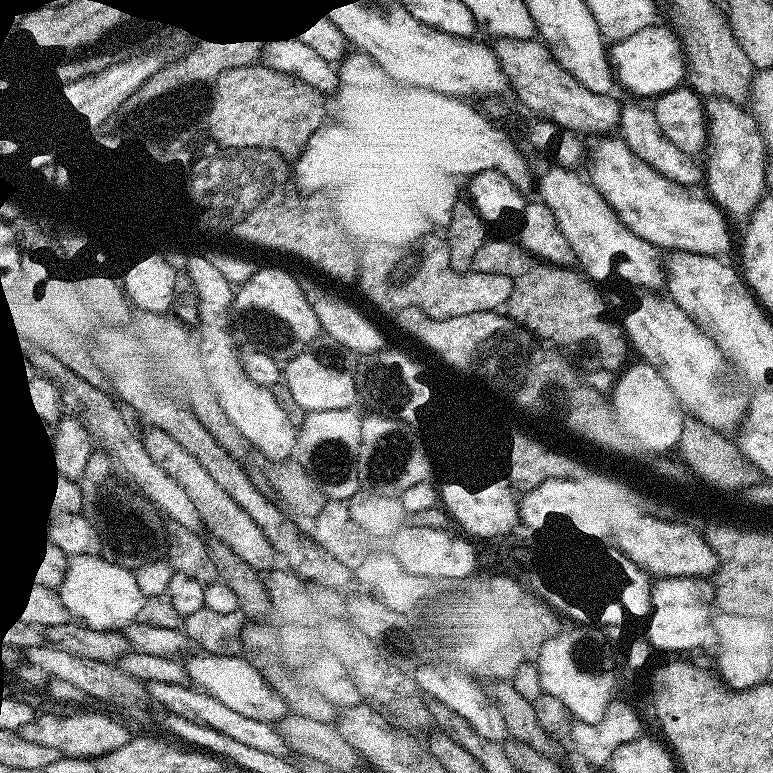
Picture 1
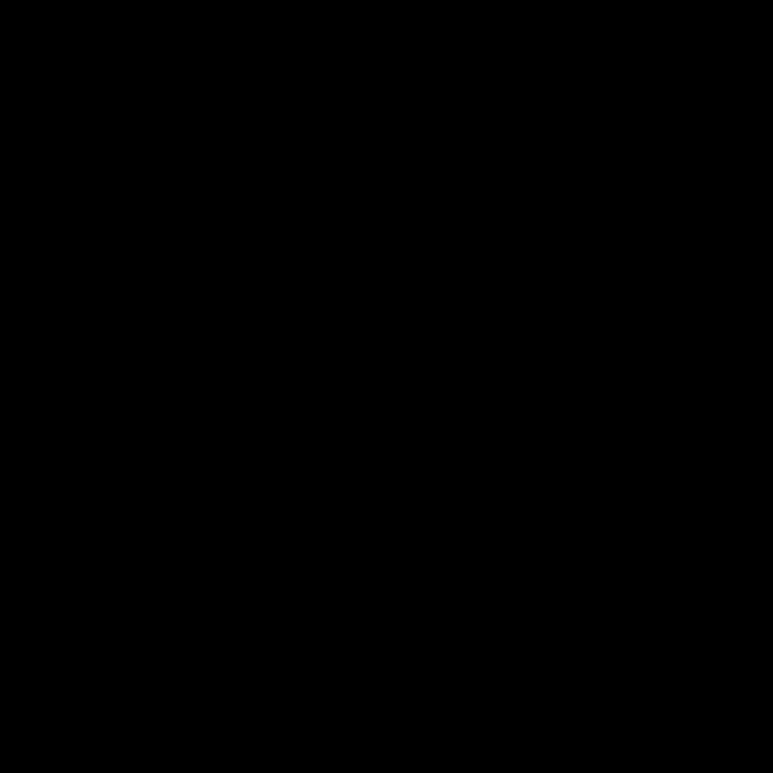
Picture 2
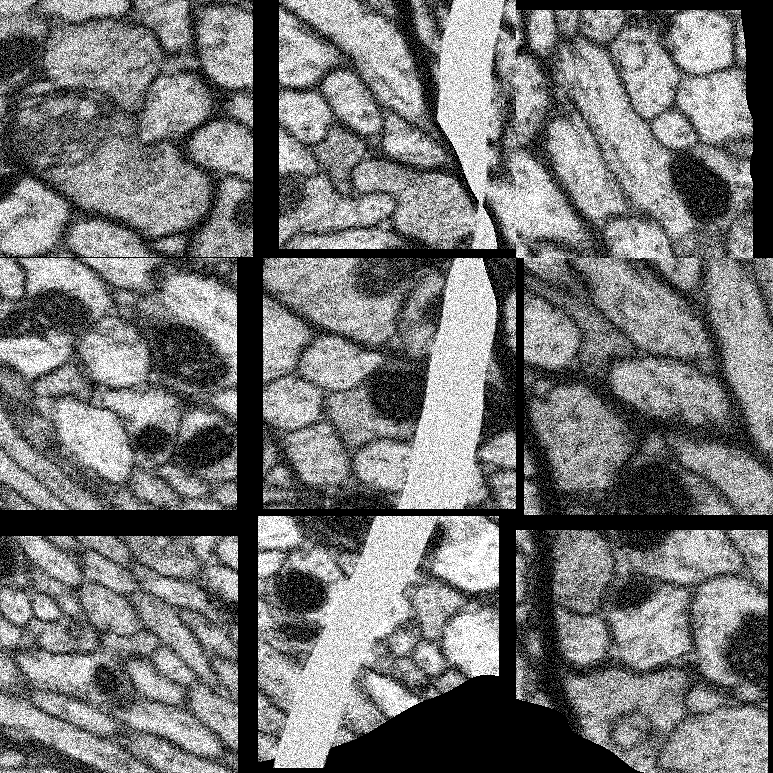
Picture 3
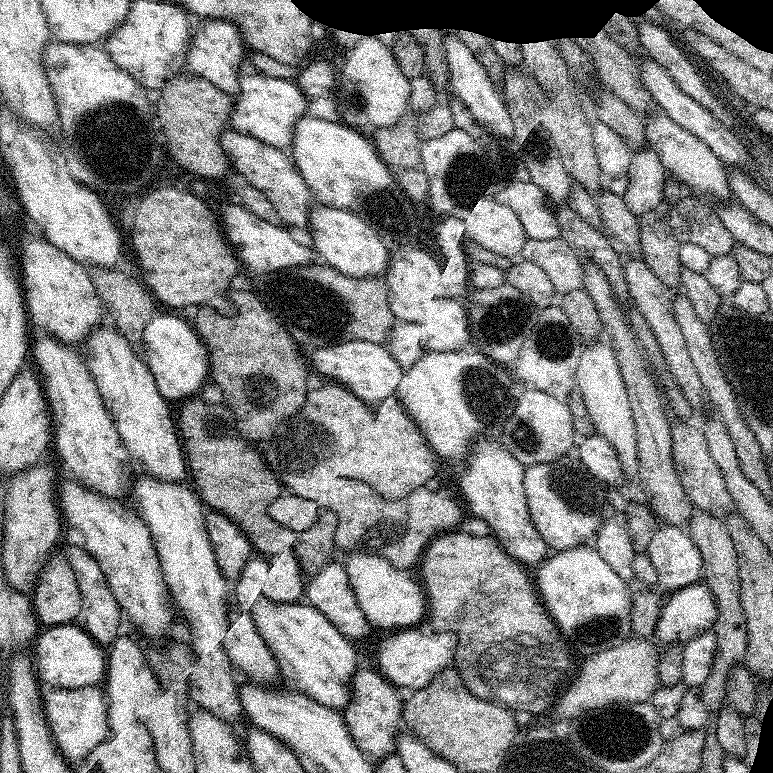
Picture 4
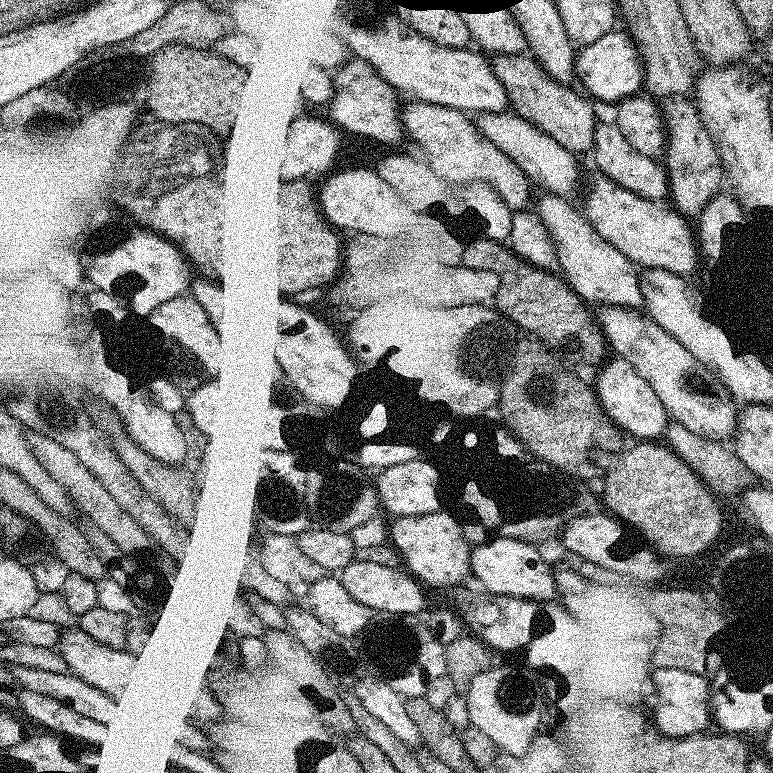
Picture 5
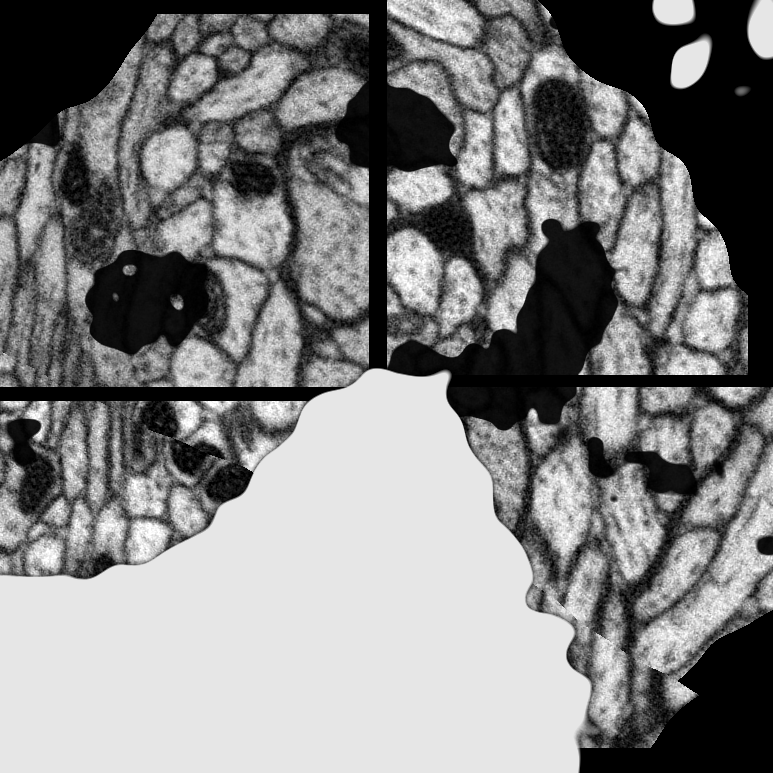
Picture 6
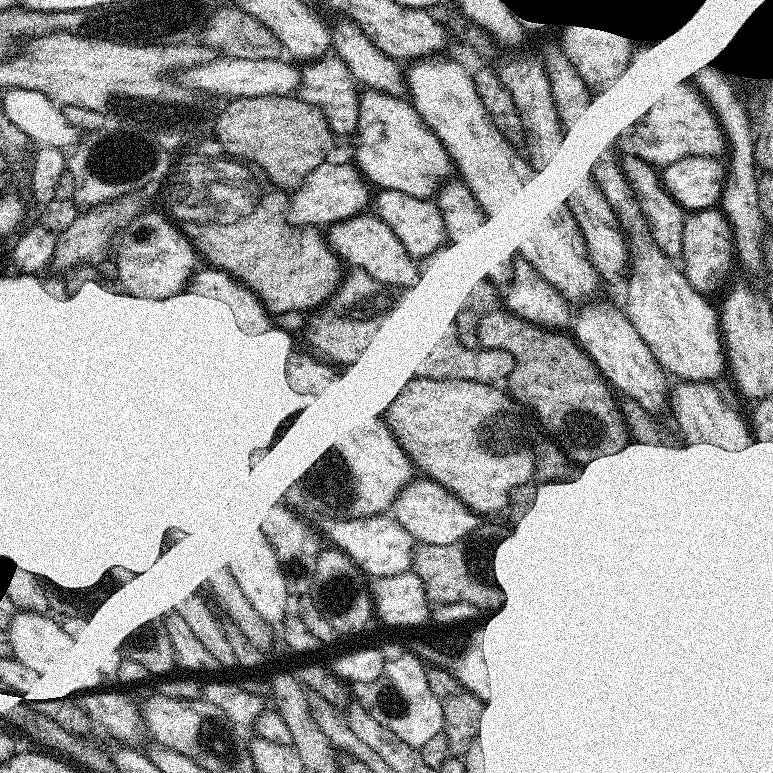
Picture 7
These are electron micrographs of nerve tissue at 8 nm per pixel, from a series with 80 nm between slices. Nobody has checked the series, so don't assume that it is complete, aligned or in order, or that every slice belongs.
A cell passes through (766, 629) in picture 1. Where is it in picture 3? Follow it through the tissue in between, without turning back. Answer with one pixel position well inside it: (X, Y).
(585, 640)

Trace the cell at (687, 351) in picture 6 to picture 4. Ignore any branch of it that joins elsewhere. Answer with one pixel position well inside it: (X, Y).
(66, 657)

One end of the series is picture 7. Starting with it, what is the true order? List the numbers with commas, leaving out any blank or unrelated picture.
7, 3, 4, 1, 5, 6

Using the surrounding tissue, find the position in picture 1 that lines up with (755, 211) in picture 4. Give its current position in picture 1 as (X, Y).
(175, 673)

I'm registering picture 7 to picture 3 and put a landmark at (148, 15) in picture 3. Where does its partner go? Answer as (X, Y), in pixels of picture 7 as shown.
(328, 100)

